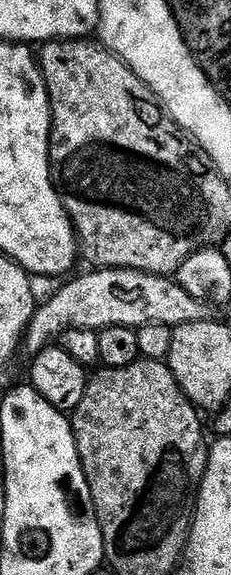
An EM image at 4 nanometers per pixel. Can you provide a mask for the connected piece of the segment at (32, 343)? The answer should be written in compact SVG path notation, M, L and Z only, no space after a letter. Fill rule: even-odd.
M102 267L97 271L101 272L89 272L63 285L49 301L38 307L26 332L27 352L40 353L71 328L102 330L123 326L139 329L148 324L176 326L210 319L210 305L187 294L176 279L154 276L152 272L137 272L133 268Z

